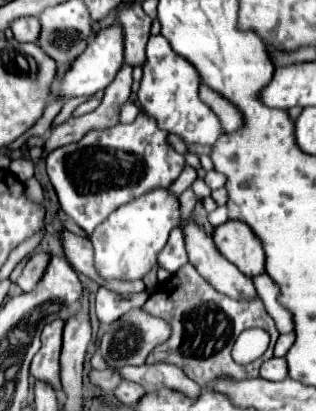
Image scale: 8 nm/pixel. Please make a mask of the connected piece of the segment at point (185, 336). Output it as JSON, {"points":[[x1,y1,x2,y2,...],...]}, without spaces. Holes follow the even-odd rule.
{"points":[[186,264,184,268,180,268,176,274,170,276,168,282,164,282,144,304,144,310,164,318,170,326,172,326,172,336,168,338,168,342,156,346,152,350,152,354,146,358,146,364,154,364,154,362,166,362,166,364,174,364,178,368,182,368,188,378,192,378,196,384,200,384,202,388,214,380,218,374,230,374,234,378,256,378,258,370,262,366,262,362,272,358,272,350,278,338,278,330,274,326,274,320,268,316,268,312,264,310,262,300,232,300,224,294,218,294,198,272,192,264],[246,328,262,328,270,334,270,346,264,352,262,358,258,358,256,362,250,362,246,366,236,364,230,356,232,344,238,338,240,332,244,332]]}

